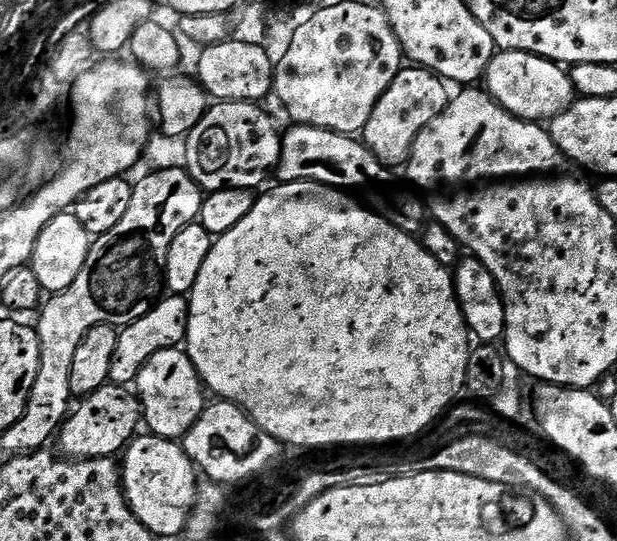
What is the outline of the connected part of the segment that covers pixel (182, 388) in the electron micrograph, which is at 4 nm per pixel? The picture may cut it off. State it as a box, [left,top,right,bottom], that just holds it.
[133,347,209,441]

